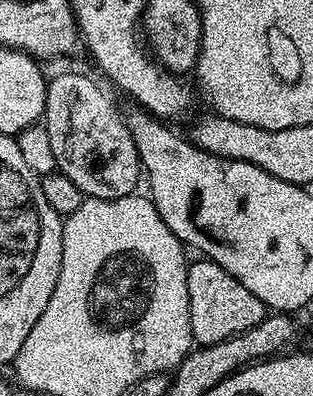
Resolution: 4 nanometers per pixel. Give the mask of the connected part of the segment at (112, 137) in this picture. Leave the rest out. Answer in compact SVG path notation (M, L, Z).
M59 73L47 82L47 102L41 118L49 131L49 143L53 143L53 159L56 170L64 173L81 190L84 198L117 199L130 197L136 192L135 184L141 181L141 162L133 135L129 135L124 114L119 114L111 97L95 81L83 73Z

